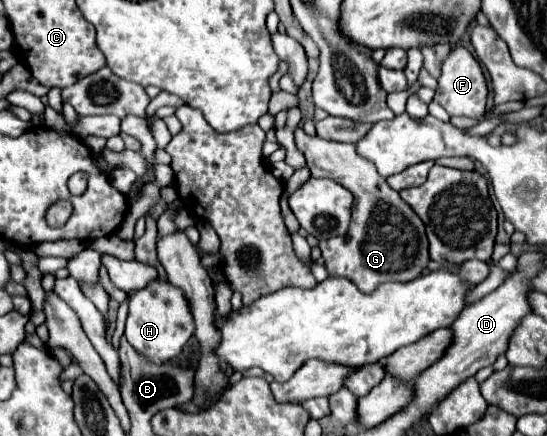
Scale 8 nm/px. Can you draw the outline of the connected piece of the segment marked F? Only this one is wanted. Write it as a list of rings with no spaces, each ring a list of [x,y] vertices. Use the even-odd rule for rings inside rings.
[[[463,45],[451,47],[449,55],[441,65],[441,77],[437,79],[437,91],[433,101],[439,103],[449,115],[467,115],[481,119],[487,113],[487,95],[489,89],[479,61]]]

